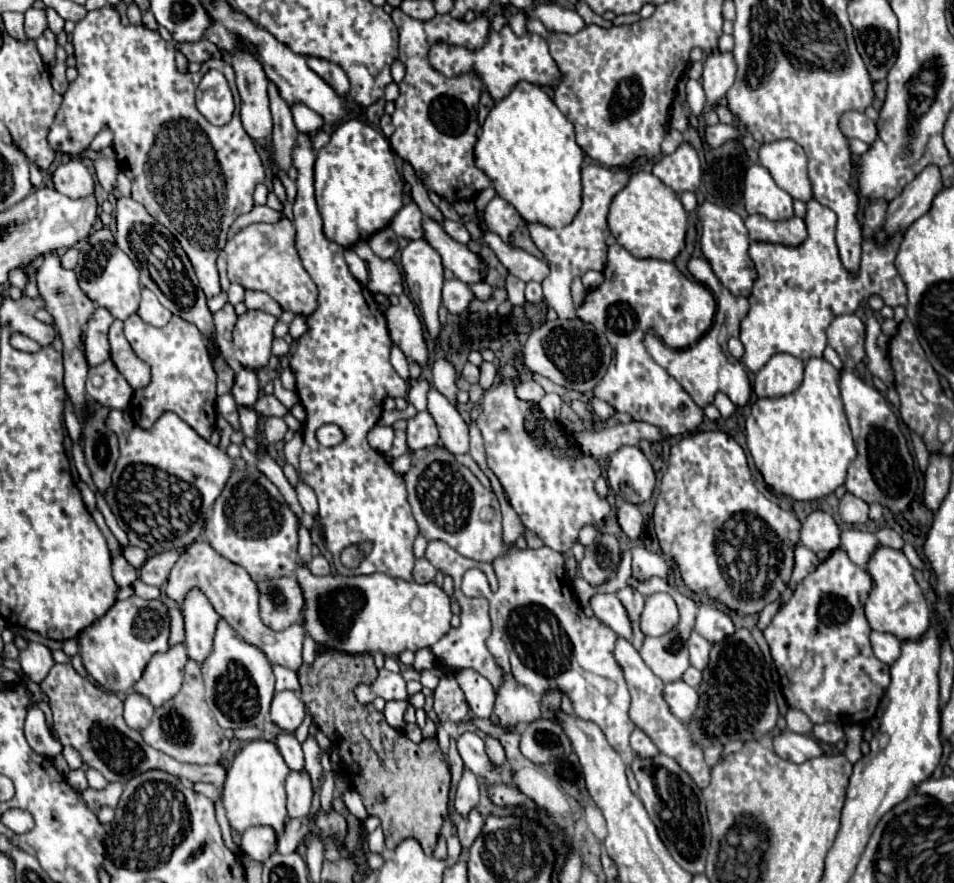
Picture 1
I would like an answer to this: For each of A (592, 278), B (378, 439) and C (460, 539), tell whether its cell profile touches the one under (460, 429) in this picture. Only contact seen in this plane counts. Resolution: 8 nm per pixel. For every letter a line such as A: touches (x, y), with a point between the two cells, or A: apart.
A: apart
B: apart
C: touches (448, 450)

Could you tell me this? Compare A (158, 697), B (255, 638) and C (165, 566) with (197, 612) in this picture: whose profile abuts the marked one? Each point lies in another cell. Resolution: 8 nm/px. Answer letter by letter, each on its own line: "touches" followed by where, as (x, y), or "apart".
A: touches (186, 650)
B: touches (205, 597)
C: apart

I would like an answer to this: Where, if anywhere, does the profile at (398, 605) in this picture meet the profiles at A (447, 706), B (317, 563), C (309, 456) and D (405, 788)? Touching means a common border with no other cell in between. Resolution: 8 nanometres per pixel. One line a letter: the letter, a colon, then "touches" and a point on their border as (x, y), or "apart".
A: apart
B: touches (315, 574)
C: touches (374, 573)
D: touches (344, 651)

